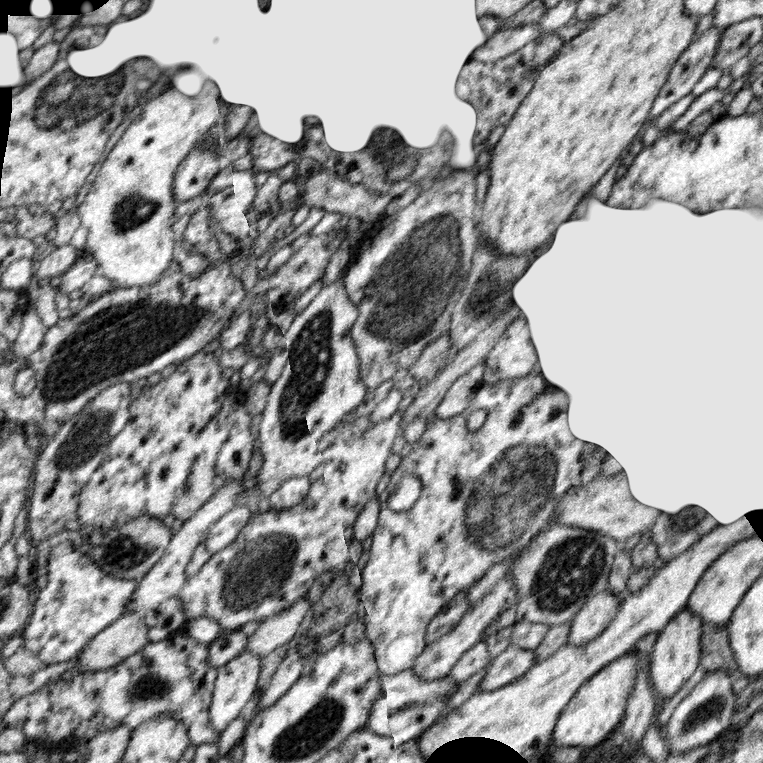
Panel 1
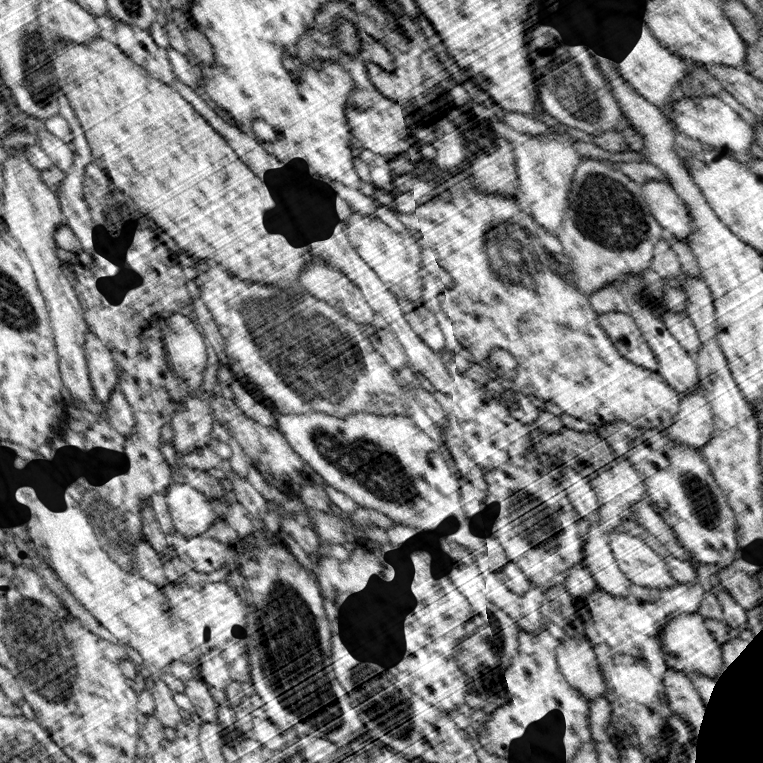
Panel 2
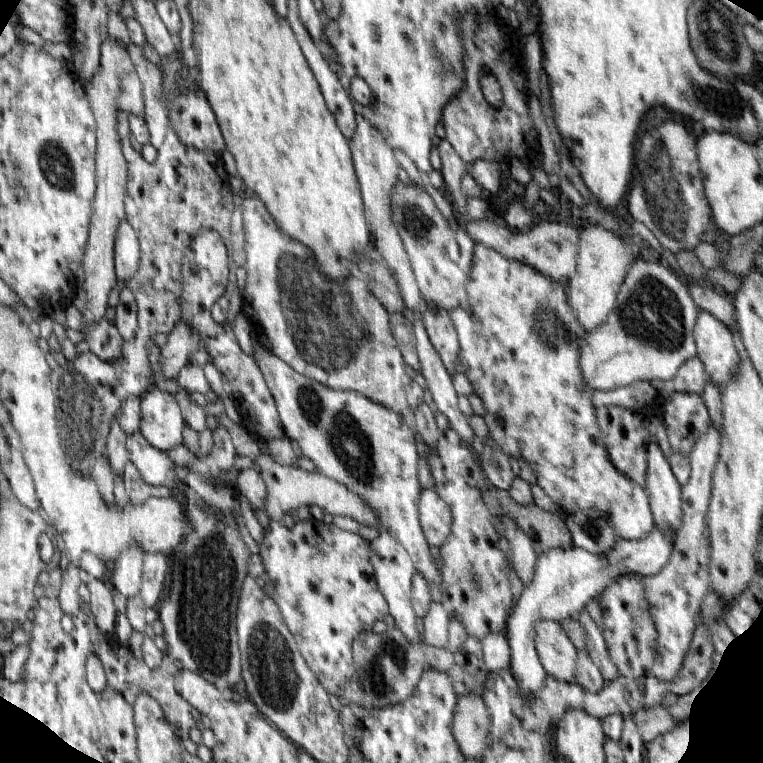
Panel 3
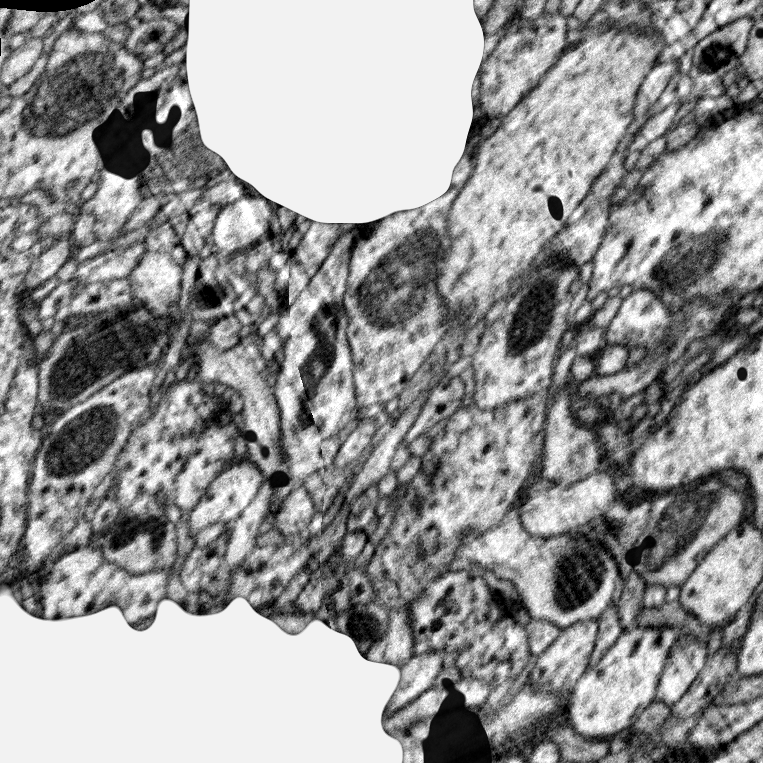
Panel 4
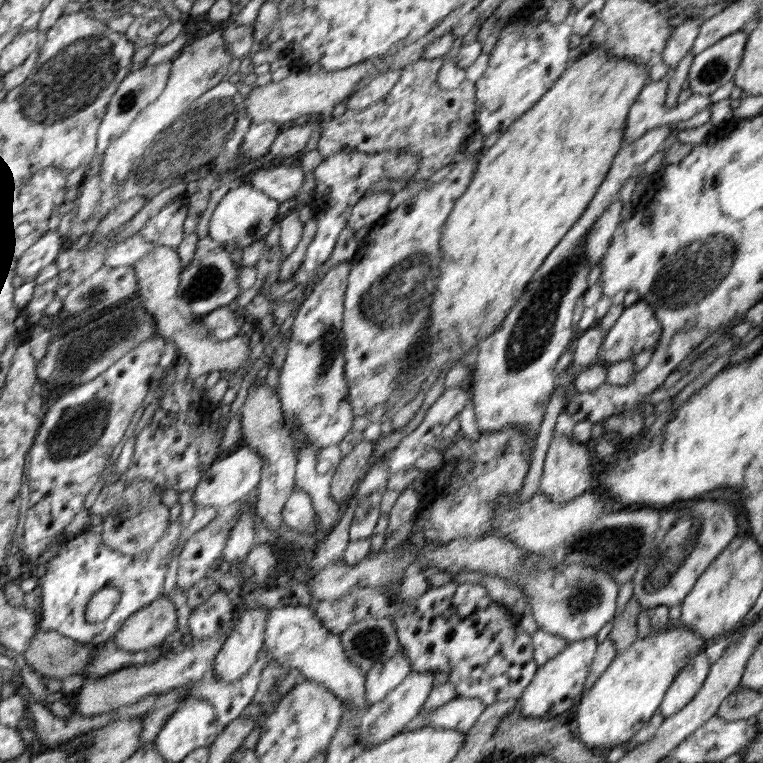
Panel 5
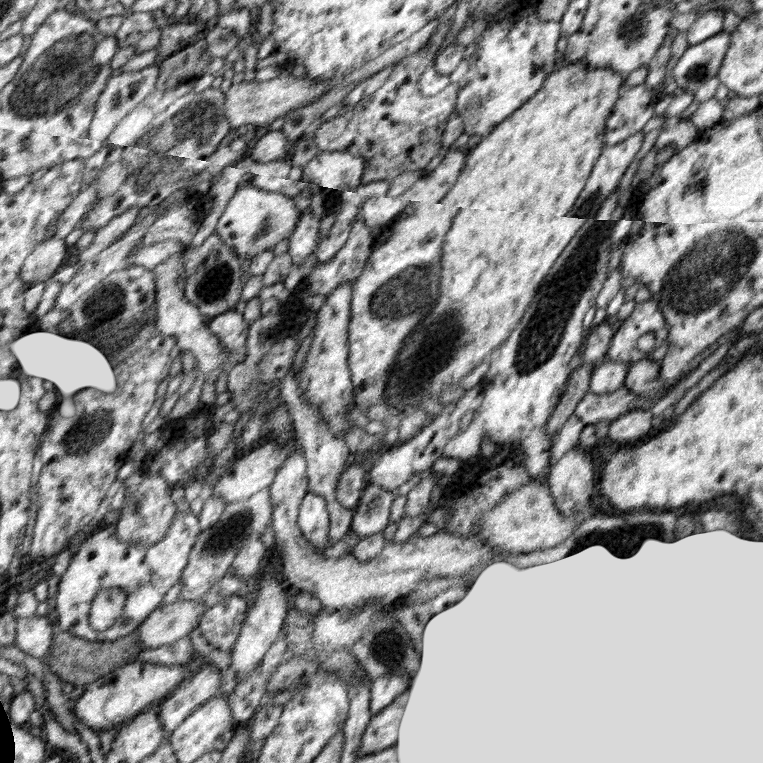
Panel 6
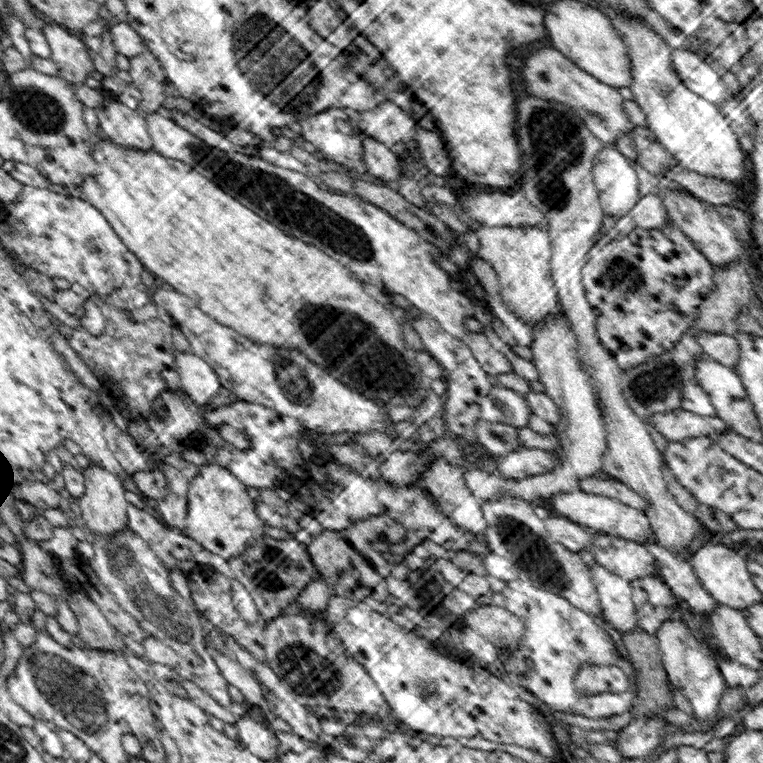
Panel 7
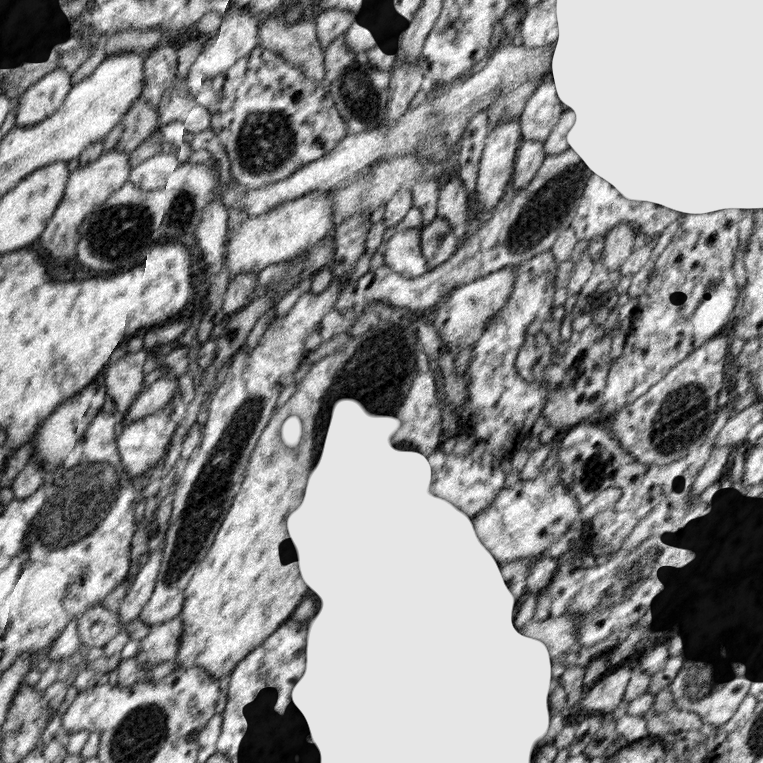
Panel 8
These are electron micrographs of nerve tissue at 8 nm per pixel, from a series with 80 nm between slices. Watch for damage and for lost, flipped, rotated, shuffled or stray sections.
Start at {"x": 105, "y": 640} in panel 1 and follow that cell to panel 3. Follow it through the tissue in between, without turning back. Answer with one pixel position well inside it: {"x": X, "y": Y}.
{"x": 472, "y": 722}

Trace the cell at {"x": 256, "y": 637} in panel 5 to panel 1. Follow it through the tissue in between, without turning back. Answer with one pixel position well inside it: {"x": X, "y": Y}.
{"x": 236, "y": 683}

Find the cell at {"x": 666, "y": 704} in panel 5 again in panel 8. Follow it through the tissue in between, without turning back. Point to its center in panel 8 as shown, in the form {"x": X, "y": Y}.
{"x": 42, "y": 97}

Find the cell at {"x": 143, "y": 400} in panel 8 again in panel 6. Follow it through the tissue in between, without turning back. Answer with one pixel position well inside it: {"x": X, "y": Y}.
{"x": 609, "y": 377}

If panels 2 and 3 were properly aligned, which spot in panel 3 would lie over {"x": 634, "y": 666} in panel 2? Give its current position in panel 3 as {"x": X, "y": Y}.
{"x": 518, "y": 751}

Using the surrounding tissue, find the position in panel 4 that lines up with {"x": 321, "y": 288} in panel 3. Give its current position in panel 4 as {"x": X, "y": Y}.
{"x": 430, "y": 271}

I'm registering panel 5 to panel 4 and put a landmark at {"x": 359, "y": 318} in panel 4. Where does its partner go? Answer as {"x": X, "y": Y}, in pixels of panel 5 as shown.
{"x": 361, "y": 330}

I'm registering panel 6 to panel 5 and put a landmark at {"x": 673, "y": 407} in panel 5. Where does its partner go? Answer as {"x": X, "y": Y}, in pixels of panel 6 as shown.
{"x": 685, "y": 408}

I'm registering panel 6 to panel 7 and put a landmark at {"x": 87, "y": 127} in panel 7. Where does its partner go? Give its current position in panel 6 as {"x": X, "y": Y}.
{"x": 618, "y": 81}

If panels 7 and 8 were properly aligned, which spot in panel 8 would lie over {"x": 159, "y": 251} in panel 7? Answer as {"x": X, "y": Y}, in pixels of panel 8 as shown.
{"x": 271, "y": 605}

